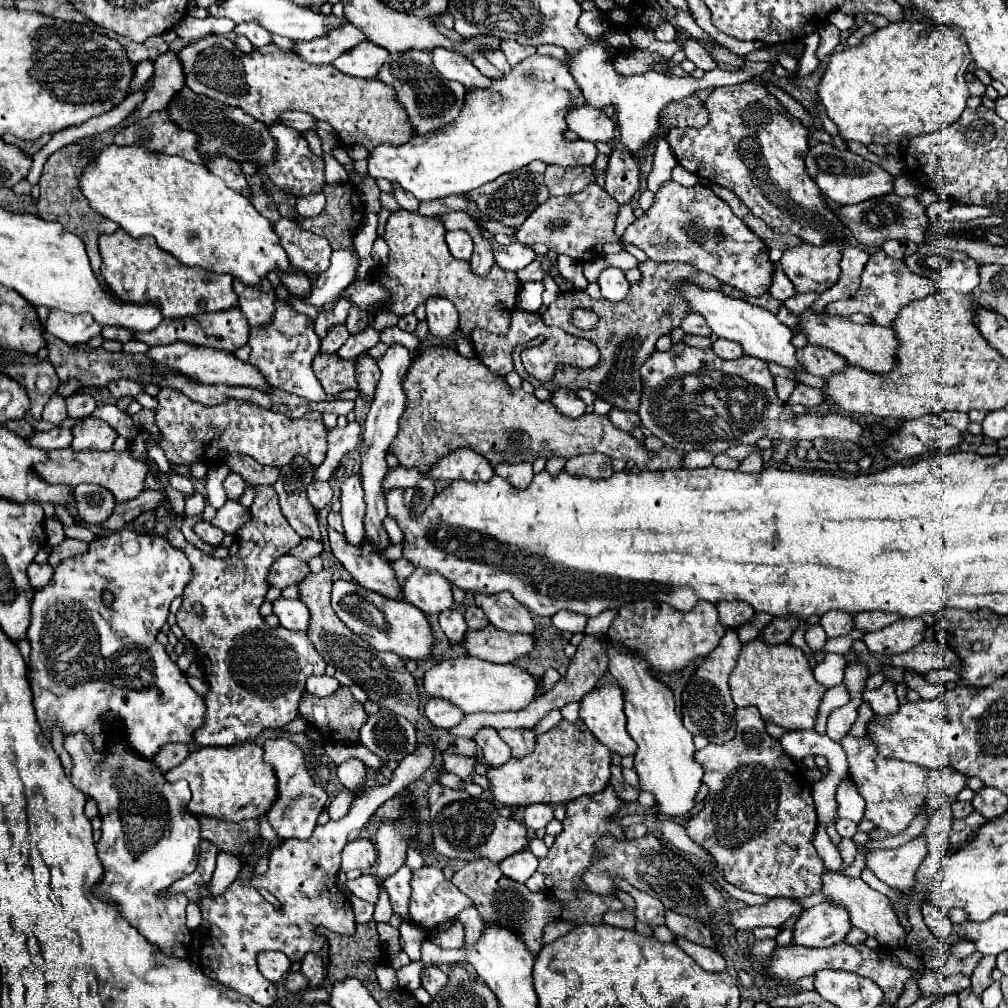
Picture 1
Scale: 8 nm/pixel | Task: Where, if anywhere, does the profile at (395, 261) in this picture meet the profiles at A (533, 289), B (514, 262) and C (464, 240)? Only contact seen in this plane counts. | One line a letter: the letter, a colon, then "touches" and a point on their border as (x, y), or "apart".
A: touches (516, 295)
B: touches (505, 269)
C: touches (450, 250)

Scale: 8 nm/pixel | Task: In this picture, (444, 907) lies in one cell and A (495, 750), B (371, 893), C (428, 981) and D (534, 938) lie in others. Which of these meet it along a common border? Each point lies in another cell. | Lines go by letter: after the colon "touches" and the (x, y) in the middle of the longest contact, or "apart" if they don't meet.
A: apart
B: apart
C: apart
D: touches (461, 891)

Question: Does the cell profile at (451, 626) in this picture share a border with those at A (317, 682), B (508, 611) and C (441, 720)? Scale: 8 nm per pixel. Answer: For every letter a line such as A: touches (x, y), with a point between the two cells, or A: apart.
A: apart
B: apart
C: apart

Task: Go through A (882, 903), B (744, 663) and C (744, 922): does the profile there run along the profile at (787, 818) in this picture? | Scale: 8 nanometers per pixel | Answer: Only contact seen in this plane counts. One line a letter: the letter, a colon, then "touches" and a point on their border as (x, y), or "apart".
A: touches (820, 878)
B: touches (755, 708)
C: touches (784, 896)

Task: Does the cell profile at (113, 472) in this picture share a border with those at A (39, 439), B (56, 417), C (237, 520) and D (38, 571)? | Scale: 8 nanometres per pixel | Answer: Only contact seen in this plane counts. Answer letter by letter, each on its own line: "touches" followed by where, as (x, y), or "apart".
A: touches (59, 448)
B: apart
C: apart
D: apart

